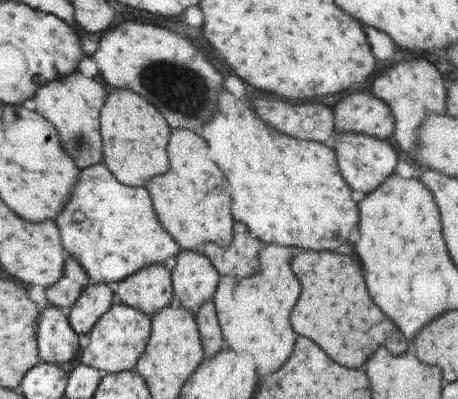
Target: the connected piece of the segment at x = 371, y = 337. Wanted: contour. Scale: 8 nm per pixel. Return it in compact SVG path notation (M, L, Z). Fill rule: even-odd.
M300 250L292 258L292 270L302 284L302 294L290 316L292 328L296 334L314 340L334 362L346 368L360 369L380 346L394 356L410 349L406 337L370 300L362 268L356 260L338 253Z

